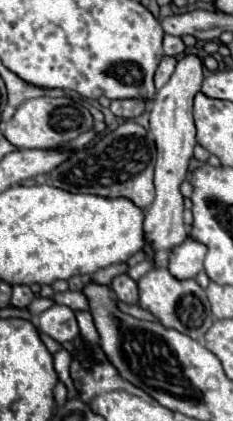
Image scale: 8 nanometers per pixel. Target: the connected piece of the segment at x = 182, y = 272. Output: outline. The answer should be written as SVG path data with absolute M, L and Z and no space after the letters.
M187 237L181 245L177 245L169 253L167 269L177 279L195 279L197 273L203 269L205 253L207 253L207 247L201 241Z

